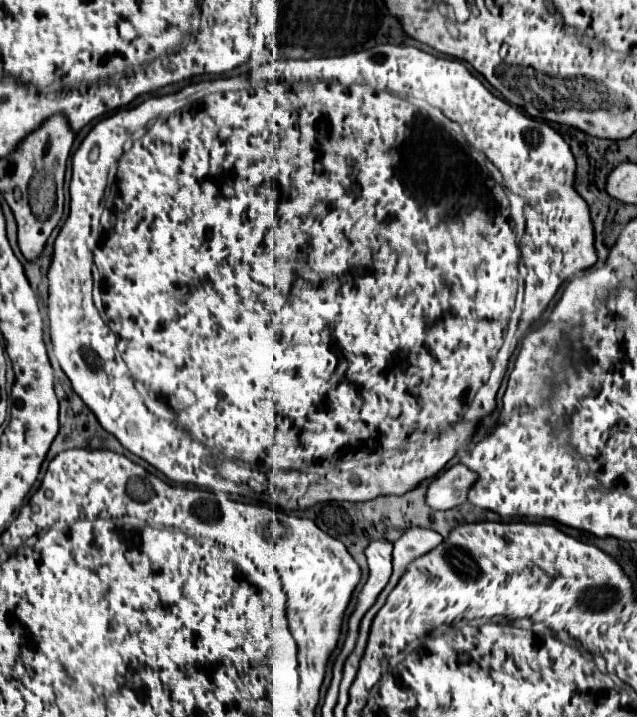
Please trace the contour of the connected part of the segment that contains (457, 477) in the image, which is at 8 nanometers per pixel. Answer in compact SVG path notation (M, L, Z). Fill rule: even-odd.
M454 464L438 478L432 480L426 502L434 510L450 510L466 502L468 488L476 482L476 472L466 468L464 464Z

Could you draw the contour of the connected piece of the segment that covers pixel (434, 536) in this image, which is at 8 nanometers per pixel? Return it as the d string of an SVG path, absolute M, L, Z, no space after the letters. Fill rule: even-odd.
M408 528L404 534L394 542L394 572L392 582L398 582L402 578L402 572L406 572L408 564L420 556L424 556L428 550L442 544L442 536L428 528ZM396 578L396 580L394 580Z

